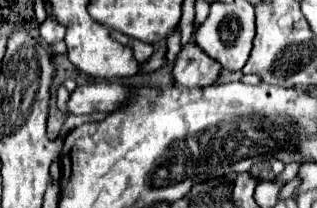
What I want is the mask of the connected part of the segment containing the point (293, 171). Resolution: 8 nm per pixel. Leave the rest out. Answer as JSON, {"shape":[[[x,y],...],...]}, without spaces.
{"shape":[[[292,162],[285,166],[284,171],[274,180],[282,183],[288,183],[297,176],[301,164],[299,162]]]}

